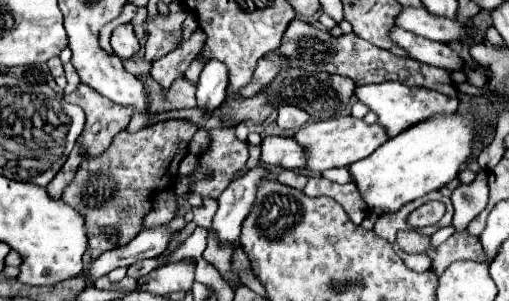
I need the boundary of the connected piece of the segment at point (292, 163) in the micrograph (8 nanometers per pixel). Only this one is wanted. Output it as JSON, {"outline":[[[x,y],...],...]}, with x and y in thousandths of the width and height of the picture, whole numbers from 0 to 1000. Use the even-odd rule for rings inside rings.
{"outline":[[[523,452],[511,472],[511,538],[554,558],[597,558],[597,498],[562,452]]]}

